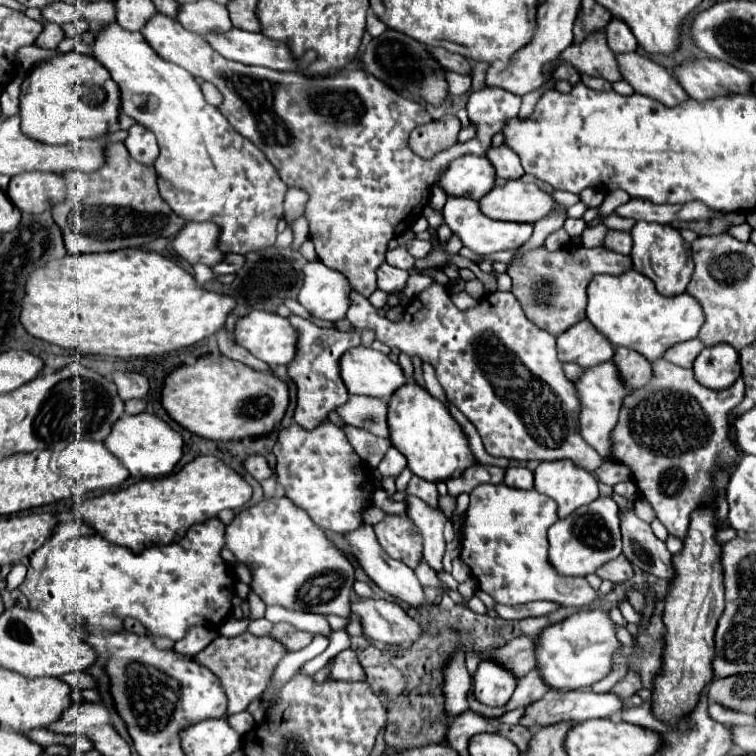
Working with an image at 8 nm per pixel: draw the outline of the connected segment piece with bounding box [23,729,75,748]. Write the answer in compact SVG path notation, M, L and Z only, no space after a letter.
M34 729L34 730L31 730L30 732L26 732L23 734L25 736L28 736L28 738L30 738L31 740L34 740L34 742L42 746L63 744L67 748L71 748L75 744L74 735L55 734L46 729Z

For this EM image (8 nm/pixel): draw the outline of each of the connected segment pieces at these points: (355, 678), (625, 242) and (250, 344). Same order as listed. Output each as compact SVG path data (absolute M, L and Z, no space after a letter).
M348 648L342 650L340 654L336 654L330 660L330 680L342 680L342 682L362 682L366 680L366 672L362 668L362 664L358 662L358 654Z
M608 230L602 246L608 248L608 250L612 250L612 252L618 252L618 254L630 254L630 250L632 250L632 238L630 238L630 232Z
M262 310L238 318L232 338L272 366L288 364L296 350L296 334L288 320L278 314L264 314Z

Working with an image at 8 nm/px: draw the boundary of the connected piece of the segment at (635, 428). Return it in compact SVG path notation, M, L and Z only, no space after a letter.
M664 358L652 362L652 378L648 386L640 390L632 390L620 408L618 424L612 430L612 454L610 462L620 462L630 468L636 488L640 490L640 496L646 498L656 518L668 528L672 536L686 538L688 526L690 526L690 514L698 508L712 506L716 516L716 526L720 530L730 528L728 522L728 504L726 504L726 484L732 474L732 470L738 466L738 460L742 458L736 450L736 446L730 440L730 410L740 404L744 396L744 378L740 376L730 388L726 390L708 390L700 386L694 380L692 370L676 366Z

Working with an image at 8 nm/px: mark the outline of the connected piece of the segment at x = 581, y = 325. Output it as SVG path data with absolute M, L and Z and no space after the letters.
M582 320L562 332L556 340L556 352L560 362L576 362L582 368L604 364L614 356L612 344L600 336L588 320Z

